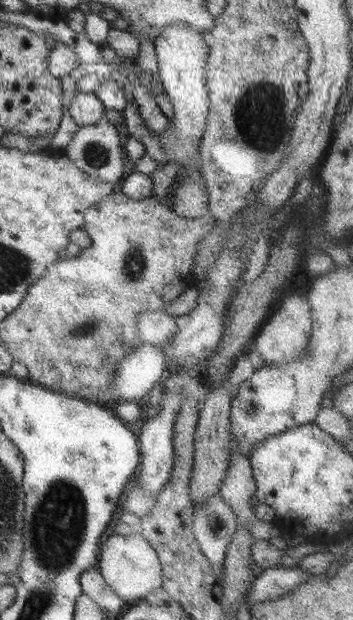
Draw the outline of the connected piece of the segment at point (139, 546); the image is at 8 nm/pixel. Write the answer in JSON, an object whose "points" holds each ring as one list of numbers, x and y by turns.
{"points":[[139,530,131,536,119,534,109,536,100,549,97,568,111,590,117,593,123,602,143,601,149,593,162,587,162,565,157,552,148,544]]}

